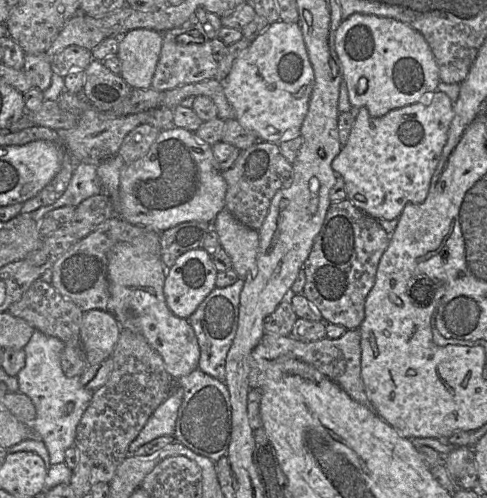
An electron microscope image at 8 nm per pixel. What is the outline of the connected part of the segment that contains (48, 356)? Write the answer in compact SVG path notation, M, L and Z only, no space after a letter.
M35 330L23 348L26 354L25 366L16 375L18 392L27 395L36 409L36 417L31 424L34 435L46 446L50 464L62 463L65 451L74 446L77 426L91 403L93 392L81 384L81 376L68 378L61 368L61 354L65 343L58 338Z

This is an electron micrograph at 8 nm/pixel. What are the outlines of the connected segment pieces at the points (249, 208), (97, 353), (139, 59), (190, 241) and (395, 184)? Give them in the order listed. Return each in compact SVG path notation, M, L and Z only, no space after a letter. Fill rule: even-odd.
M259 140L241 150L235 163L223 174L227 182L225 209L244 225L259 230L275 193L288 188L293 180L293 164L281 153L279 144Z
M92 309L84 313L80 340L88 366L112 355L121 327L111 312Z
M134 29L119 38L120 76L132 89L151 88L162 43L163 34L150 29Z
M190 221L178 224L160 233L160 259L166 269L185 252L202 248L212 227L210 222Z
M435 91L421 102L393 109L382 117L372 117L365 107L358 108L348 140L332 161L332 169L345 183L346 199L373 219L398 219L407 204L422 203L447 141L453 118L453 102L441 91Z

